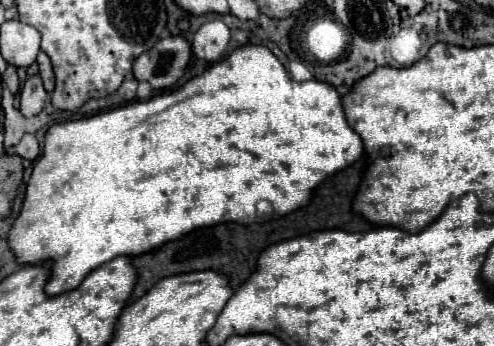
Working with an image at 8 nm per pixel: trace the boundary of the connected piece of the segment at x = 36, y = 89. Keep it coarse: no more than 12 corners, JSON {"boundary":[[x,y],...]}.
{"boundary":[[30,76],[20,92],[20,112],[42,112],[46,90],[40,76]]}

